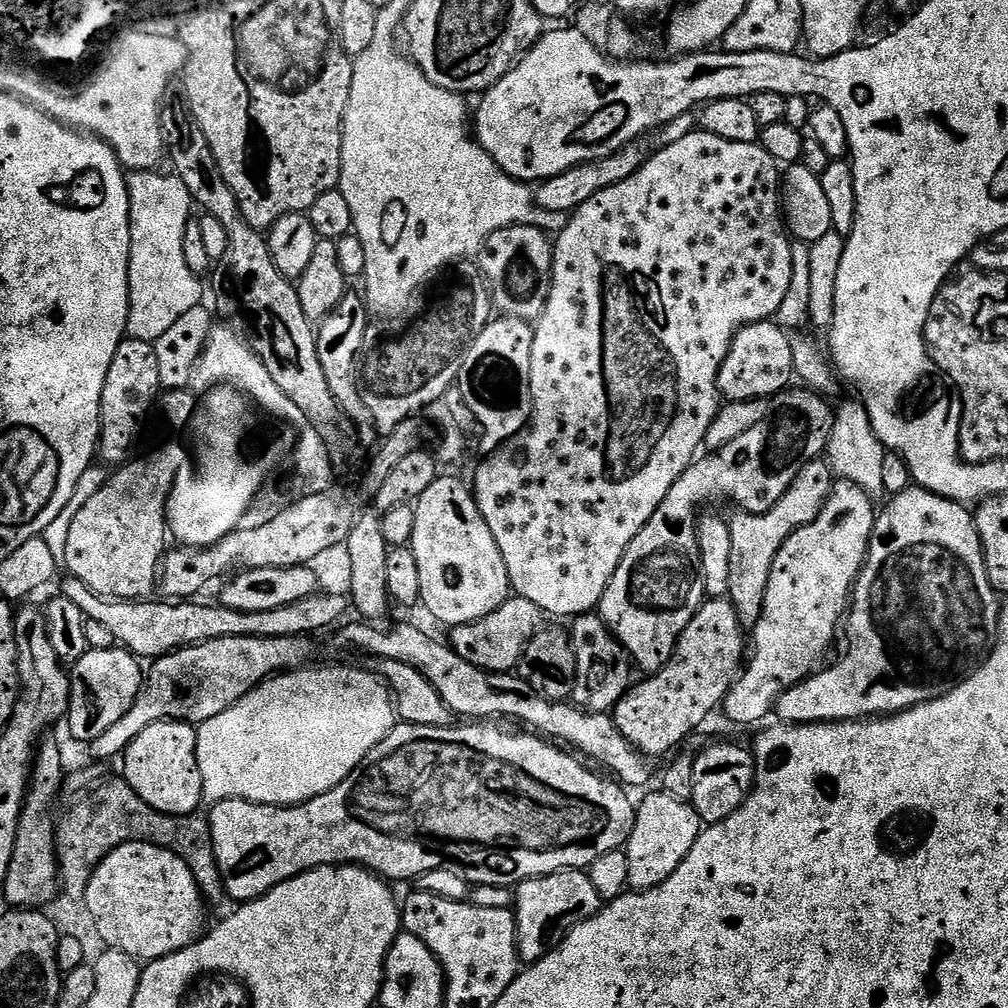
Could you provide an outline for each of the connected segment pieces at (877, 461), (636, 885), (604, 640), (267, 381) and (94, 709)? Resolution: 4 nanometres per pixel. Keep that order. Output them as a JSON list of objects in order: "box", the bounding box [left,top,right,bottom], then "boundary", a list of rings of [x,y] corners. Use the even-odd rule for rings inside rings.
[{"box":[826,398,887,496],"boundary":[[[858,398],[844,400],[834,410],[831,438],[826,449],[826,458],[833,473],[843,480],[854,482],[865,493],[878,496],[884,492],[882,486],[883,463],[887,448],[873,428],[869,410]]]},{"box":[626,790,702,892],"boundary":[[[663,790],[651,792],[647,793],[649,796],[644,801],[636,804],[636,821],[626,845],[630,862],[628,887],[634,892],[662,886],[662,882],[682,866],[702,831],[700,815],[689,801],[674,798]]]},{"box":[570,611,633,713],"boundary":[[[595,611],[575,617],[571,624],[570,639],[576,663],[576,688],[571,694],[571,699],[586,712],[611,713],[633,683],[633,665],[623,646],[616,641],[616,635],[608,629],[604,619]]]},{"box":[153,305,290,416],"boundary":[[[205,305],[190,309],[174,322],[161,338],[153,341],[158,359],[159,382],[163,389],[185,389],[192,378],[196,366],[196,377],[193,378],[193,389],[207,390],[217,386],[231,386],[247,394],[257,405],[261,404],[268,412],[284,416],[290,412],[290,403],[283,396],[266,366],[259,360],[251,343],[244,340],[232,328],[216,328],[212,333],[210,326],[212,316]],[[208,338],[208,341],[206,341]],[[204,345],[204,349],[202,346]],[[200,358],[200,361],[198,361]]]},{"box":[66,646,145,742],"boundary":[[[119,646],[106,650],[93,648],[85,652],[83,658],[70,668],[70,703],[66,725],[76,740],[91,742],[106,734],[110,726],[122,722],[144,686],[145,669],[140,669],[141,661],[131,652]]]}]

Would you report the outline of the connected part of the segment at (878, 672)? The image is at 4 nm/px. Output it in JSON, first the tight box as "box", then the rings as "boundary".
{"box":[775,486,1001,724],"boundary":[[[909,486],[900,496],[891,497],[877,515],[876,525],[868,539],[868,557],[864,560],[864,568],[860,577],[856,579],[856,587],[852,589],[850,607],[846,613],[846,632],[848,628],[848,645],[844,648],[844,657],[837,664],[829,663],[821,667],[816,675],[809,676],[798,686],[794,686],[776,704],[775,715],[783,723],[794,724],[835,724],[838,720],[866,720],[882,716],[894,716],[897,712],[905,712],[919,704],[937,700],[945,696],[949,690],[956,687],[961,680],[967,680],[976,673],[976,669],[984,663],[998,632],[1000,623],[1001,601],[998,602],[998,593],[990,586],[990,578],[986,574],[984,565],[984,551],[980,545],[980,535],[976,529],[973,513],[965,505],[935,496],[932,492],[919,486]]]}

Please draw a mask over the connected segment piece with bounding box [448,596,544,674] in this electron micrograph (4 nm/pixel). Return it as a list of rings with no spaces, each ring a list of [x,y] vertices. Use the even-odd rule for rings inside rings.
[[[517,596],[509,597],[498,610],[492,611],[474,623],[457,624],[451,627],[448,642],[461,660],[488,672],[501,674],[511,671],[519,663],[528,641],[541,629],[544,614],[532,602]]]

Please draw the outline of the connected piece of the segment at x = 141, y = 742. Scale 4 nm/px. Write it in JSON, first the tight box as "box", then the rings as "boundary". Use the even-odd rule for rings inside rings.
{"box":[123,720,204,816],"boundary":[[[163,720],[150,730],[142,730],[124,752],[123,779],[154,810],[171,816],[185,816],[197,811],[204,800],[204,783],[196,757],[197,729],[179,720]]]}

